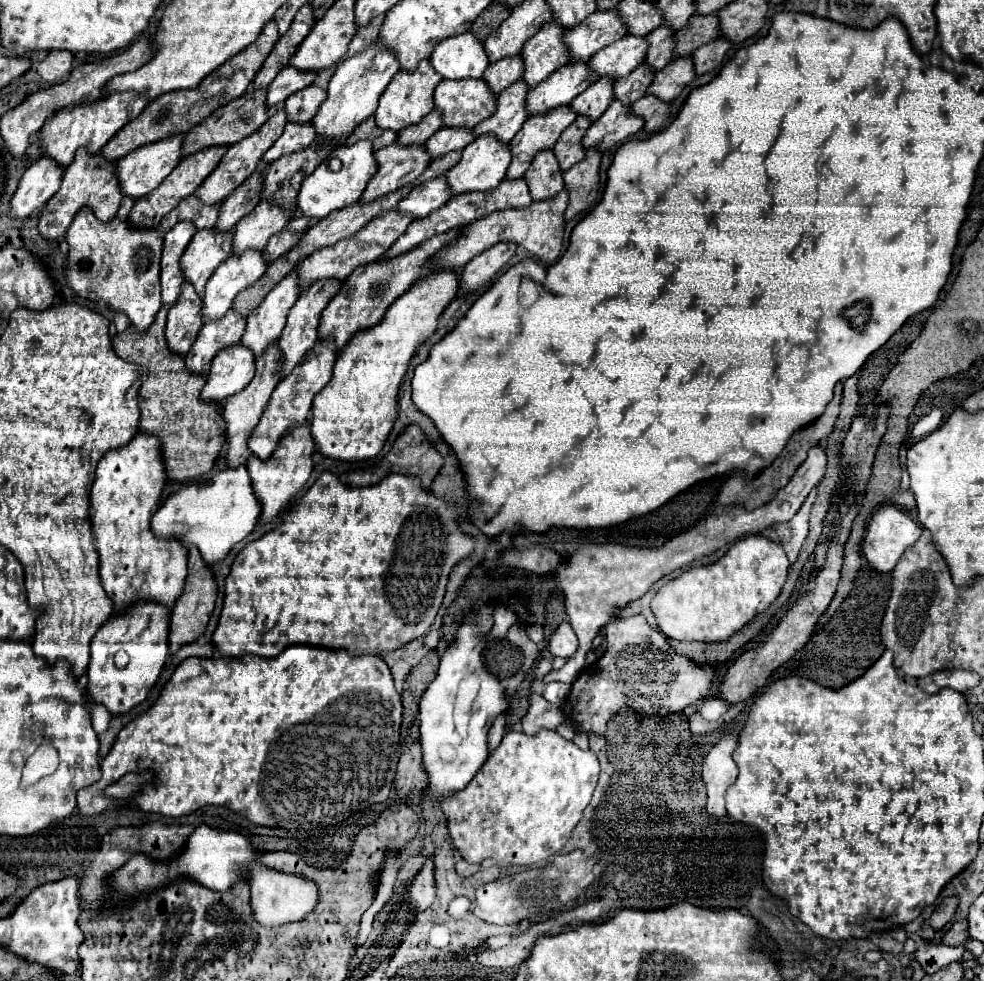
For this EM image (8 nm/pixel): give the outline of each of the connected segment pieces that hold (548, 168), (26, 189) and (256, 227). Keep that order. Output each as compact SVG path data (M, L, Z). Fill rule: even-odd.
M552 151L538 153L530 169L526 171L524 181L530 189L532 201L556 197L564 189L564 183L562 183L562 171L558 167L554 153Z
M46 155L40 157L34 165L30 165L22 179L18 181L18 189L10 199L10 217L26 219L34 211L42 209L44 203L58 191L62 179L62 167L56 165Z
M258 203L254 211L238 221L232 237L232 255L242 255L244 251L262 251L272 235L276 235L290 219L270 207L270 203Z

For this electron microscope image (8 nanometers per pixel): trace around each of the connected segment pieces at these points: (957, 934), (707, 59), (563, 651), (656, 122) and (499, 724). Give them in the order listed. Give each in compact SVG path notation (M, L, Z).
M956 921L944 935L944 945L962 945L968 939L968 921Z
M714 39L712 43L698 47L698 49L692 53L692 61L694 61L694 71L696 71L696 75L700 77L700 75L704 75L704 73L716 69L718 65L722 65L724 55L726 55L728 49L730 49L730 43L724 41L724 39Z
M560 623L558 629L550 635L546 651L554 657L570 657L578 647L578 639L570 627L570 623Z
M646 95L632 105L632 115L638 115L644 119L644 133L650 135L650 133L656 133L668 119L670 105L652 95Z
M504 715L496 717L488 733L488 748L491 753L501 742L507 726L506 717Z

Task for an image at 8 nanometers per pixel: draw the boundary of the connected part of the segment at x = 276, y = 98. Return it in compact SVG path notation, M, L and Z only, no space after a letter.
M286 67L282 73L278 73L278 77L270 83L268 87L268 97L266 97L266 105L274 107L276 103L282 103L286 97L290 97L292 93L312 85L316 79L316 73L310 71L298 71L294 67Z

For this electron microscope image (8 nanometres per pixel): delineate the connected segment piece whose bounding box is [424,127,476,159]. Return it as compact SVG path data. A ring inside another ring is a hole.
M442 127L440 131L436 131L434 137L430 137L430 141L424 147L426 147L426 153L432 159L436 159L436 157L442 157L446 153L464 149L474 139L476 139L476 135L472 131L466 131L466 129L446 129L446 127Z

